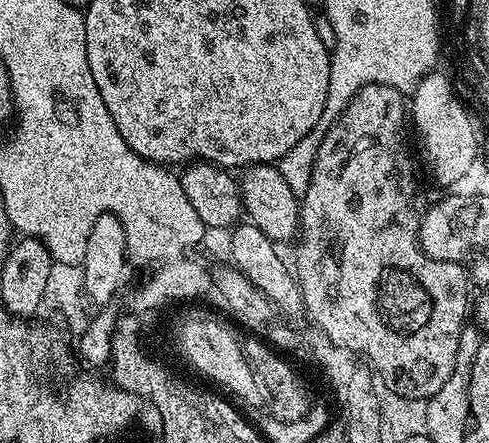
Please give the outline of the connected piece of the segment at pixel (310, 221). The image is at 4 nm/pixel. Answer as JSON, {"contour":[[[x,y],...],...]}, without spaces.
{"contour":[[[370,83],[354,94],[350,106],[329,124],[328,130],[322,136],[322,144],[316,153],[316,161],[312,169],[312,181],[308,181],[306,194],[300,199],[300,238],[297,240],[298,252],[292,260],[296,272],[298,287],[302,291],[305,314],[323,331],[322,335],[336,346],[343,347],[355,354],[365,356],[373,365],[381,384],[394,390],[400,397],[408,399],[427,400],[436,393],[448,377],[452,377],[452,369],[456,365],[456,345],[460,345],[460,333],[467,326],[466,306],[471,306],[471,280],[468,271],[462,263],[452,261],[436,261],[422,249],[418,230],[422,224],[423,204],[418,204],[418,167],[414,164],[414,155],[406,144],[406,127],[408,131],[408,103],[403,92],[395,87]]]}

